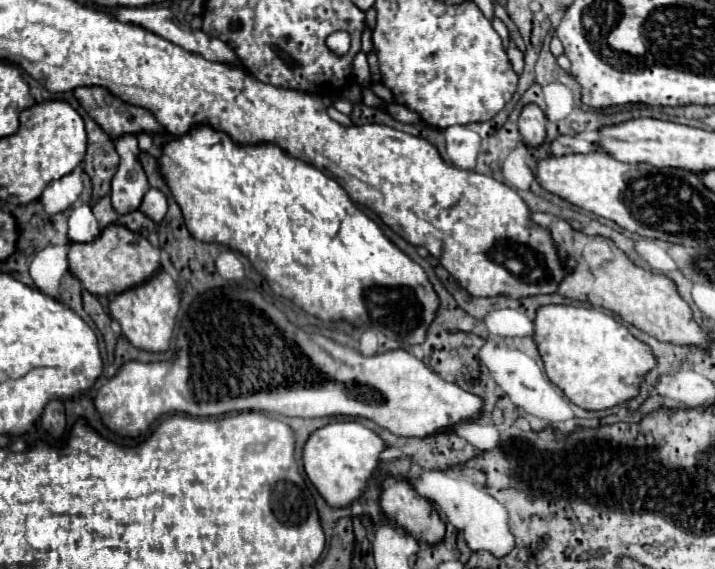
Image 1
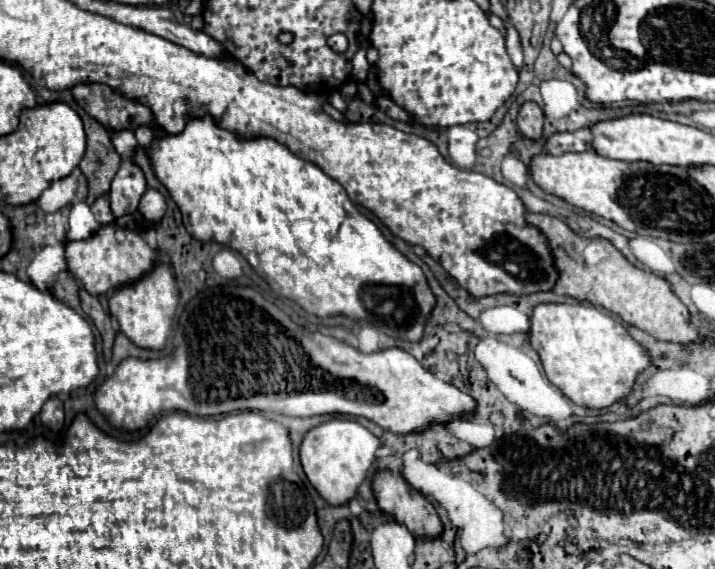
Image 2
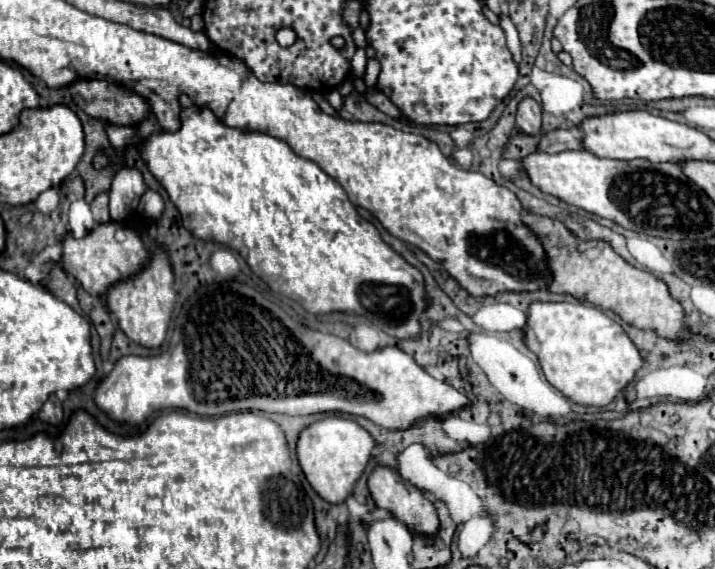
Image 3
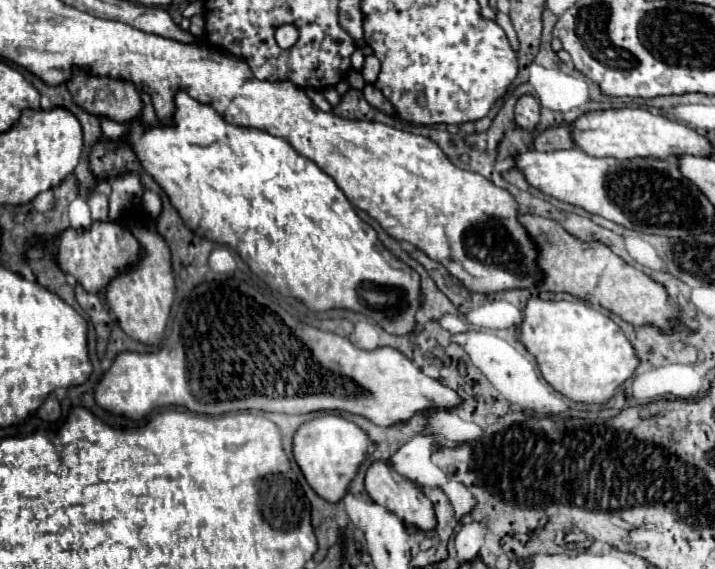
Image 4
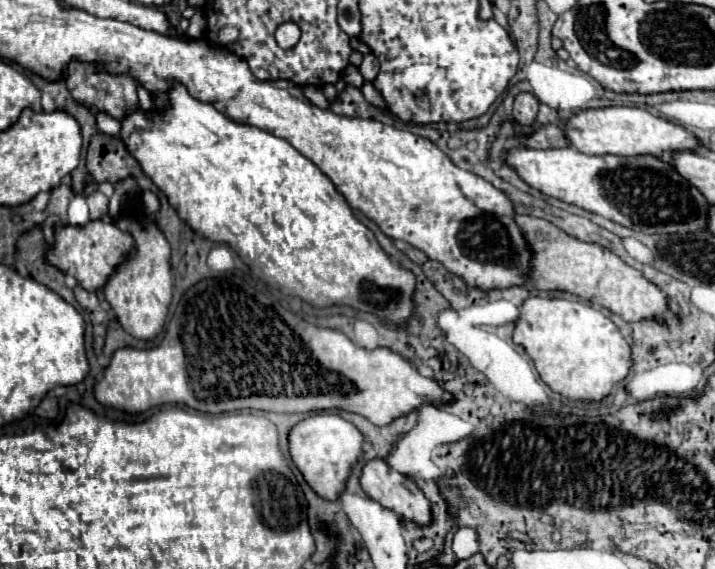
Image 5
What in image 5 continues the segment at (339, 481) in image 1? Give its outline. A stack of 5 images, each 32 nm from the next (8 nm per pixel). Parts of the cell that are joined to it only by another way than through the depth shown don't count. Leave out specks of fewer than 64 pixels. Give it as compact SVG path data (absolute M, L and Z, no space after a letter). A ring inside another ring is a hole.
M316 414L294 426L290 432L290 454L308 486L326 500L338 500L352 474L354 462L362 456L364 434L338 414Z

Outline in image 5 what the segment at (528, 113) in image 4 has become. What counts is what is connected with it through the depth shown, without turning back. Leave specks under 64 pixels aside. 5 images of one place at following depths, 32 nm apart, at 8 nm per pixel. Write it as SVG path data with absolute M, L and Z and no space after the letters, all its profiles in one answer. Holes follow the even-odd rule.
M526 92L518 94L514 100L512 116L518 124L532 126L536 122L536 116L538 116L538 106L540 106L540 102L536 100L534 94L526 94Z

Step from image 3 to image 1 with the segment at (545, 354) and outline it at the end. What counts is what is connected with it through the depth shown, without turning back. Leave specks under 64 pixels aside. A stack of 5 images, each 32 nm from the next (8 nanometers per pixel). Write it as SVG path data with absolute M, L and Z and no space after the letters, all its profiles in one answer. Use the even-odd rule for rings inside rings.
M542 306L534 326L534 342L550 382L584 410L598 412L636 398L642 378L656 366L652 348L634 338L622 322L598 308Z

